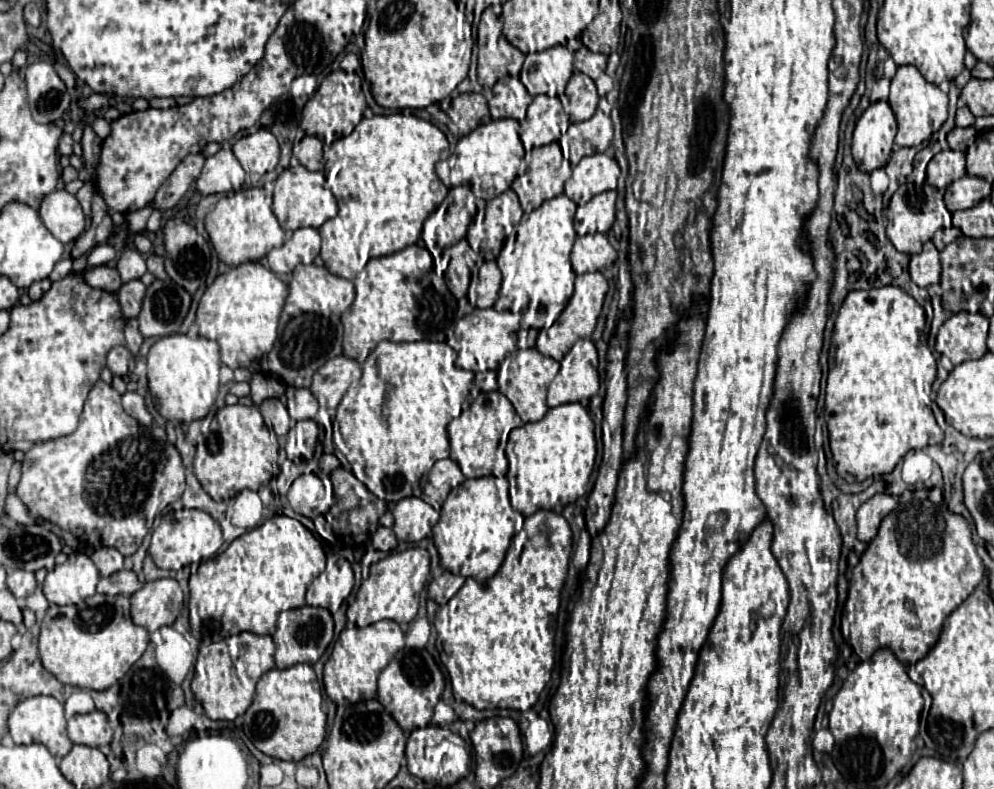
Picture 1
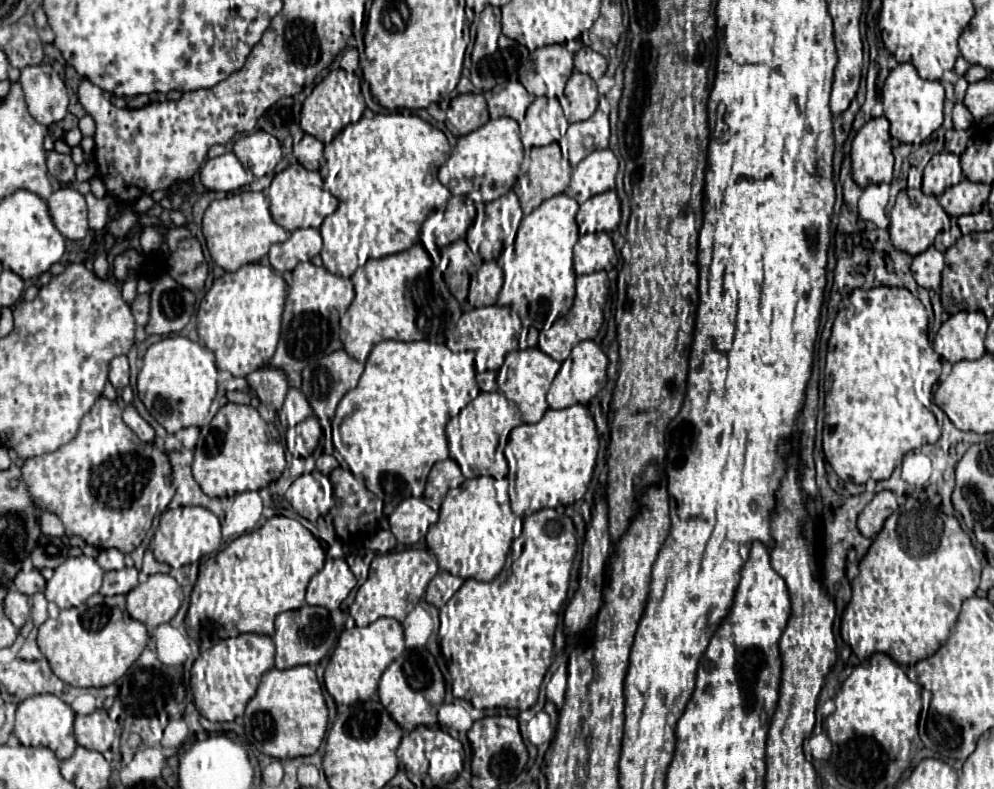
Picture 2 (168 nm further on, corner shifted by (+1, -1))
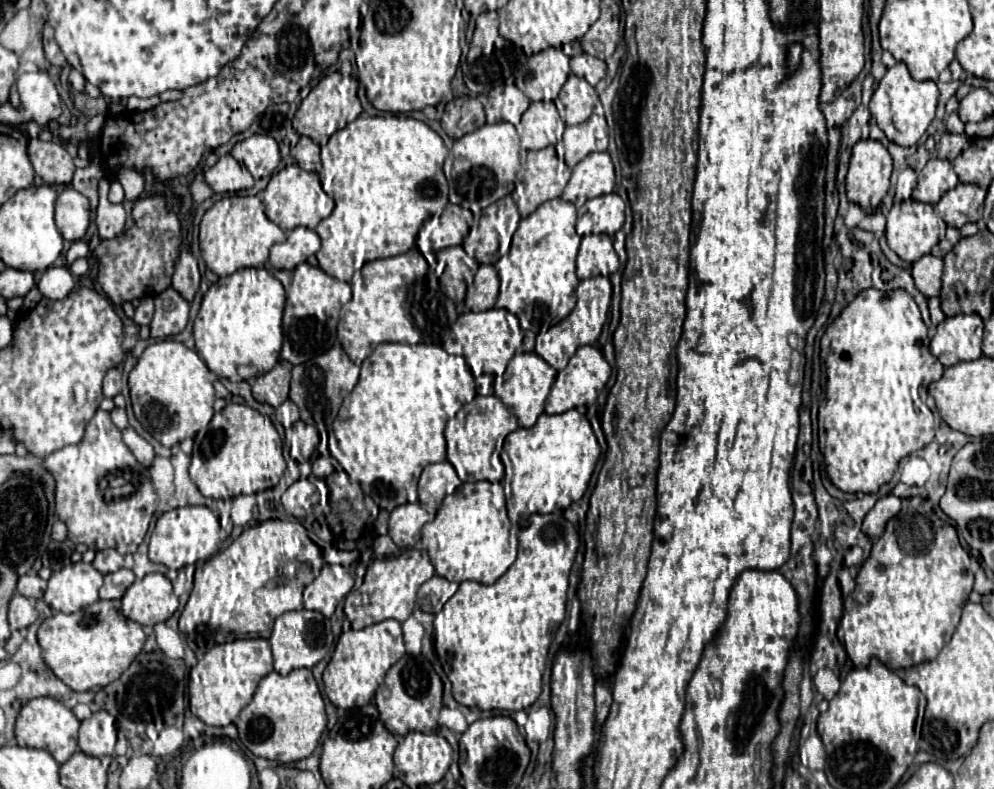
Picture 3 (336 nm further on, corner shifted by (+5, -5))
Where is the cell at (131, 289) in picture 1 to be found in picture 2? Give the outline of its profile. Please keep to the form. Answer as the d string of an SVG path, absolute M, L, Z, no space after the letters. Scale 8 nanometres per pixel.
M138 295L138 297L132 301L130 309L132 309L132 315L134 315L134 319L136 319L136 325L146 325L146 321L148 321L148 311L150 311L150 297L148 297L148 295Z

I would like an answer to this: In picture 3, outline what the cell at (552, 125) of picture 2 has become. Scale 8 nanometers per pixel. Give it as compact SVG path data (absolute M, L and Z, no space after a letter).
M552 101L530 103L521 121L516 125L522 149L544 149L556 145L566 125Z

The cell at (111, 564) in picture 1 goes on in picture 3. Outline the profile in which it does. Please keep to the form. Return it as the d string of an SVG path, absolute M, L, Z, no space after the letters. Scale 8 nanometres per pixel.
M104 549L104 551L96 551L96 559L92 561L92 565L102 573L112 573L124 567L124 557L116 551L116 549Z

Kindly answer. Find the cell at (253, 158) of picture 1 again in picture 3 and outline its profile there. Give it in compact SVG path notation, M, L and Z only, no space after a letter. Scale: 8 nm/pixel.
M252 135L238 142L231 155L252 173L254 179L260 179L266 173L272 173L280 163L278 143L270 135Z

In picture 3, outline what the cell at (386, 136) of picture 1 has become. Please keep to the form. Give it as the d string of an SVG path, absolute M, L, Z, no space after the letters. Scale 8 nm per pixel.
M363 113L354 123L336 131L322 151L324 169L320 181L324 191L336 201L336 207L332 215L316 227L322 239L322 247L316 253L320 269L340 281L350 281L352 273L360 270L366 261L406 253L414 245L420 225L432 215L440 215L448 203L448 185L442 171L446 157L448 149L442 137L426 123L407 114L385 113L371 117Z

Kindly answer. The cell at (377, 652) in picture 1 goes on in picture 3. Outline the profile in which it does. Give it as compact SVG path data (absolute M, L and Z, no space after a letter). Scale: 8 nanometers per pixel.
M386 619L382 623L364 627L360 631L344 631L336 643L334 655L324 669L322 679L326 685L328 699L342 709L364 707L372 701L378 685L384 681L386 671L406 653L402 627L396 619Z

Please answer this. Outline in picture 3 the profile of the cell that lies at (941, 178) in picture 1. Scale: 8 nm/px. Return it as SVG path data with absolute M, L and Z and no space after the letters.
M930 159L926 167L918 175L918 185L912 193L912 199L920 199L922 203L938 203L944 191L950 191L958 185L958 175L954 173L950 161Z

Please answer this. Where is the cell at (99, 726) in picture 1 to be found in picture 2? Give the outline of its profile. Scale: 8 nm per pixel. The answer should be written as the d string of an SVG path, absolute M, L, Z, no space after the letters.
M96 709L92 715L76 715L74 737L80 747L104 753L114 741L114 727L104 709Z

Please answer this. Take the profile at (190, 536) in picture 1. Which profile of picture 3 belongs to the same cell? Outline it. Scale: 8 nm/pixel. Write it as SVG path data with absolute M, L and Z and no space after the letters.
M182 507L172 509L158 517L156 527L150 537L150 561L162 563L168 569L180 569L184 565L192 565L196 561L206 561L220 549L220 523L212 509L208 507Z

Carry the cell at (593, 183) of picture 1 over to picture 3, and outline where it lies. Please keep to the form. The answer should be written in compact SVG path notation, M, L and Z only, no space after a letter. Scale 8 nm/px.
M606 151L592 153L586 155L572 169L572 177L562 193L562 199L574 203L576 207L582 207L592 197L612 193L614 185L616 185L616 173L610 155Z

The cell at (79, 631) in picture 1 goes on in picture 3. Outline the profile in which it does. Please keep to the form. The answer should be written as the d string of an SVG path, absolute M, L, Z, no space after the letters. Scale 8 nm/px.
M96 601L70 615L54 613L38 629L38 643L46 665L74 691L98 691L116 681L138 657L144 641L142 625L124 619L120 601Z

